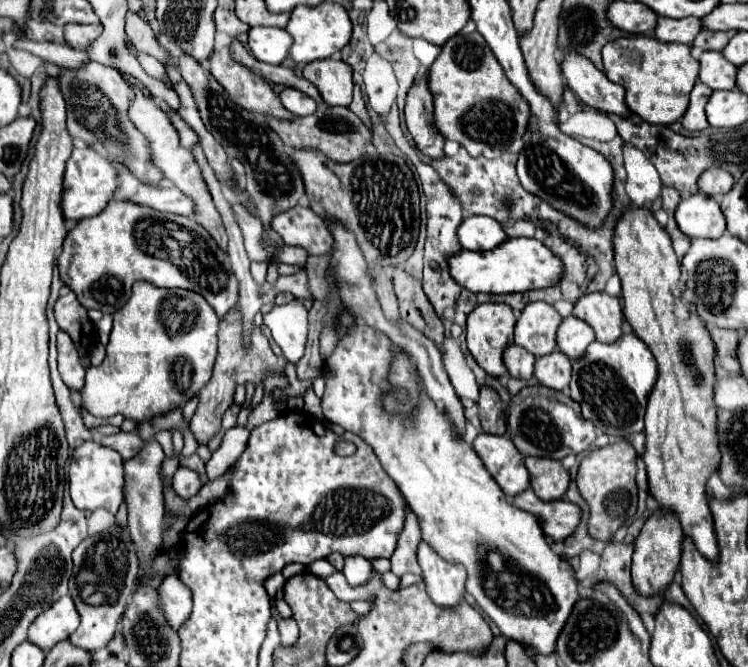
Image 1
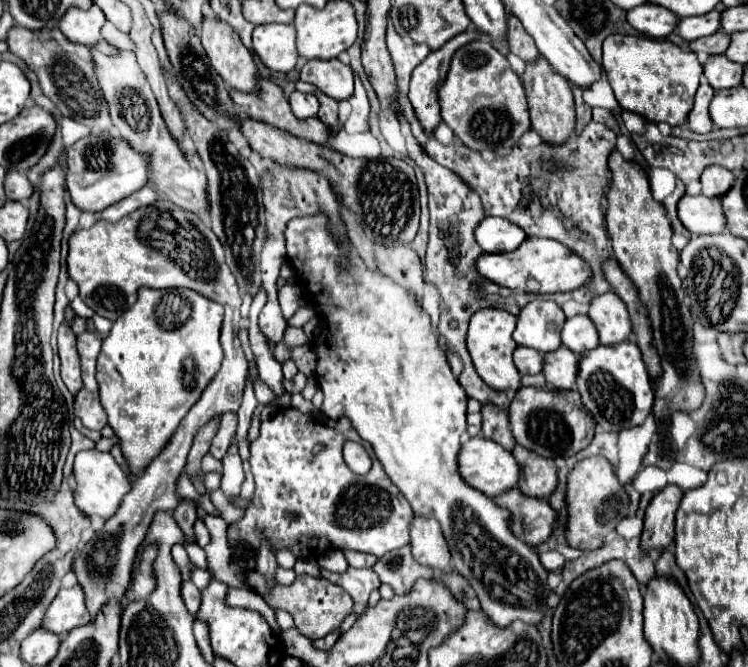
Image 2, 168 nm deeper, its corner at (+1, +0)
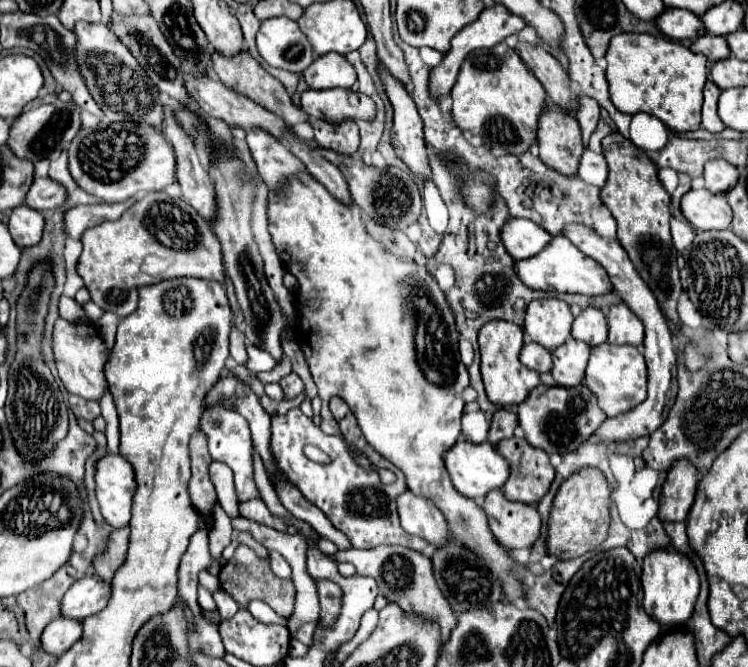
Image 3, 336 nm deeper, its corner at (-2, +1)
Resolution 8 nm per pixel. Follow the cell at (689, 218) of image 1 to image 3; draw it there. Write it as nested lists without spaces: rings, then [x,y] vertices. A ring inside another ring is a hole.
[[[690,190],[682,196],[682,214],[696,230],[726,230],[732,224],[732,208],[726,194]]]

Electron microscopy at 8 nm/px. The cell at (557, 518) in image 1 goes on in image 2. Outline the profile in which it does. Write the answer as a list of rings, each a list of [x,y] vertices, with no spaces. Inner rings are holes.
[[[513,487],[507,493],[497,495],[495,503],[511,511],[515,535],[519,535],[523,541],[535,547],[549,539],[559,517],[547,499],[527,497],[519,491],[519,487]]]

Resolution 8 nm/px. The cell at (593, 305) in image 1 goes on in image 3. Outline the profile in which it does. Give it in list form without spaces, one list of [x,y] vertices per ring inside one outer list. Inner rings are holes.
[[[624,302],[612,306],[608,312],[608,342],[632,346],[642,346],[644,342],[644,326]]]

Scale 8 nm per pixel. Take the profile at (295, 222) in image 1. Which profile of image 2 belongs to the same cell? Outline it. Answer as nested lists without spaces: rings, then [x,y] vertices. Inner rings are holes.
[[[315,215],[315,217],[297,217],[297,219],[291,219],[287,223],[287,229],[285,229],[285,239],[287,239],[287,259],[289,263],[295,267],[297,275],[301,277],[301,281],[305,283],[307,287],[307,299],[315,305],[325,305],[325,317],[323,317],[323,331],[319,333],[319,337],[315,339],[315,351],[317,351],[317,383],[325,395],[323,399],[323,405],[321,405],[321,411],[329,417],[329,419],[339,419],[339,417],[347,417],[355,431],[359,433],[359,437],[367,443],[371,443],[377,459],[381,461],[385,473],[389,475],[389,479],[393,481],[393,485],[399,487],[399,491],[405,495],[405,499],[409,501],[409,505],[413,507],[413,511],[417,515],[421,515],[423,519],[437,519],[441,529],[443,529],[443,535],[449,543],[449,549],[451,549],[451,555],[453,555],[453,563],[455,563],[455,569],[469,581],[469,585],[473,587],[473,591],[477,593],[479,601],[481,601],[481,609],[489,615],[489,619],[493,623],[497,623],[499,627],[509,627],[513,621],[523,621],[523,623],[529,623],[529,625],[535,625],[539,627],[539,623],[543,621],[543,617],[547,615],[549,611],[549,605],[547,605],[547,597],[553,593],[551,587],[547,585],[547,571],[543,567],[543,563],[539,561],[539,551],[537,547],[525,543],[523,539],[515,537],[513,531],[511,531],[511,513],[503,507],[499,507],[491,497],[487,497],[485,493],[477,491],[475,487],[467,485],[467,481],[463,481],[461,473],[459,473],[459,465],[457,465],[457,457],[459,457],[459,449],[461,449],[461,437],[467,433],[467,421],[465,421],[465,409],[467,409],[467,395],[463,391],[463,387],[459,385],[459,381],[453,377],[449,365],[447,365],[447,359],[443,355],[443,351],[437,347],[437,339],[431,331],[431,321],[429,321],[429,315],[419,307],[419,303],[415,303],[415,299],[411,299],[411,295],[407,295],[407,291],[403,291],[403,287],[399,287],[393,279],[387,279],[387,275],[379,273],[379,271],[369,271],[365,267],[365,263],[359,259],[359,255],[355,255],[355,249],[349,247],[347,249],[347,269],[339,269],[339,261],[343,257],[343,249],[341,245],[329,235],[327,231],[327,219],[323,215]]]

